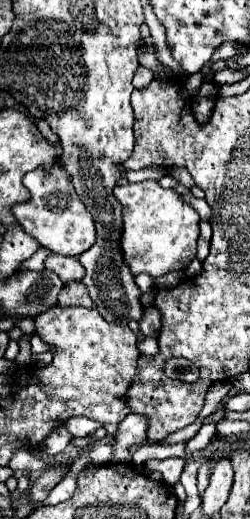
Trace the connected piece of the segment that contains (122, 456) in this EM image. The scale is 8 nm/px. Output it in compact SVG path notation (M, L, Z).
M129 414L123 422L119 422L117 434L113 438L113 458L111 464L129 464L129 446L147 442L147 420L139 414Z

